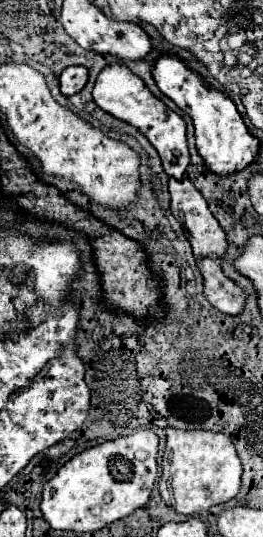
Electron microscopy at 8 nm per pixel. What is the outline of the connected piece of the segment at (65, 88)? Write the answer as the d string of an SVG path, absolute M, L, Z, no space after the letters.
M66 67L60 75L60 91L62 95L70 97L70 95L76 95L84 89L88 81L88 69L86 67Z

